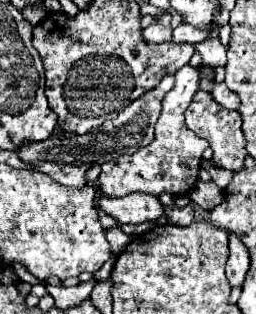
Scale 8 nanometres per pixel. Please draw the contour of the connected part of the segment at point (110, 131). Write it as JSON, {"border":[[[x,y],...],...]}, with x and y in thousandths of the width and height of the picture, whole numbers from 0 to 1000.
{"border":[[[645,242],[613,280],[559,299],[527,325],[512,325],[449,382],[410,389],[395,408],[332,427],[332,433],[277,433],[277,439],[215,439],[168,452],[98,452],[74,459],[66,490],[113,529],[113,541],[191,554],[223,586],[262,599],[324,599],[332,592],[332,548],[355,522],[402,522],[449,510],[480,490],[520,490],[543,471],[590,459],[598,446],[598,401],[613,389],[629,318],[645,293],[676,280],[676,242]]]}

